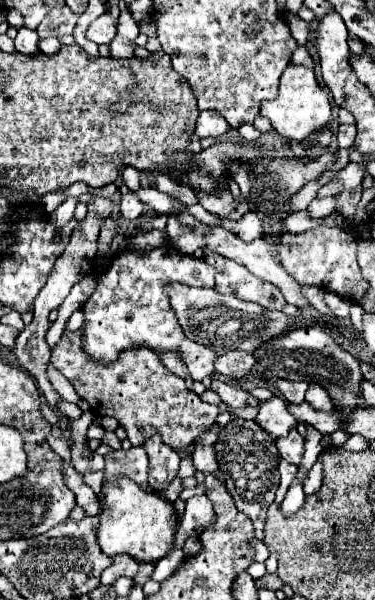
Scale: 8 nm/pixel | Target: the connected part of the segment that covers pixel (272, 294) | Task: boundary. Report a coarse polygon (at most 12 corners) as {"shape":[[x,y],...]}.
{"shape":[[203,248],[217,270],[215,288],[223,294],[281,310],[277,286],[255,278],[245,266]]}

